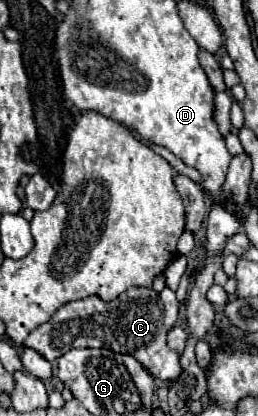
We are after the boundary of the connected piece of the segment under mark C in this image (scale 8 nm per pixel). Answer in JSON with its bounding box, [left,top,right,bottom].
[26,286,182,380]

